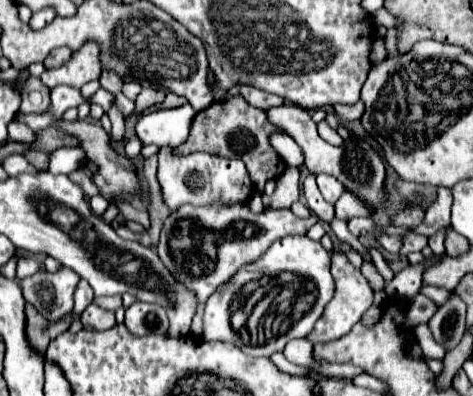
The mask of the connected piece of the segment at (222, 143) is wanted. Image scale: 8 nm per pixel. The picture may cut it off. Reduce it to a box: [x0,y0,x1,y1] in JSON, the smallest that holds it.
[175,95,285,191]

